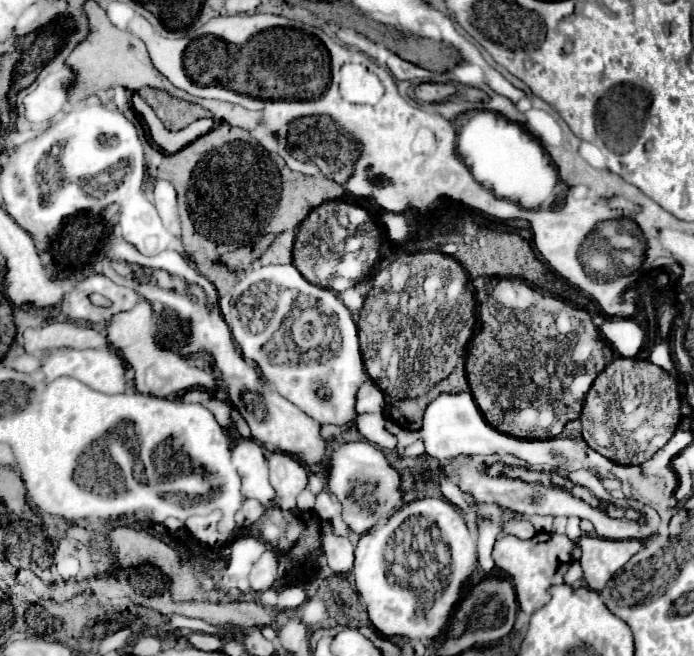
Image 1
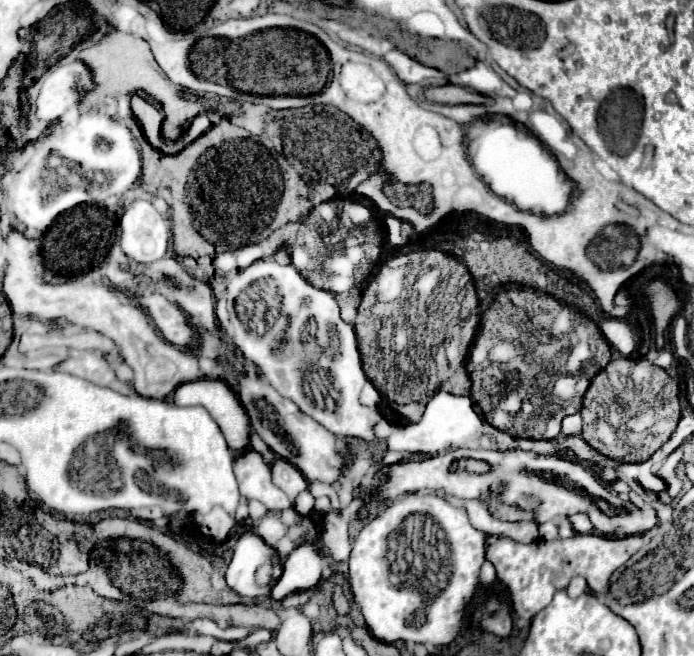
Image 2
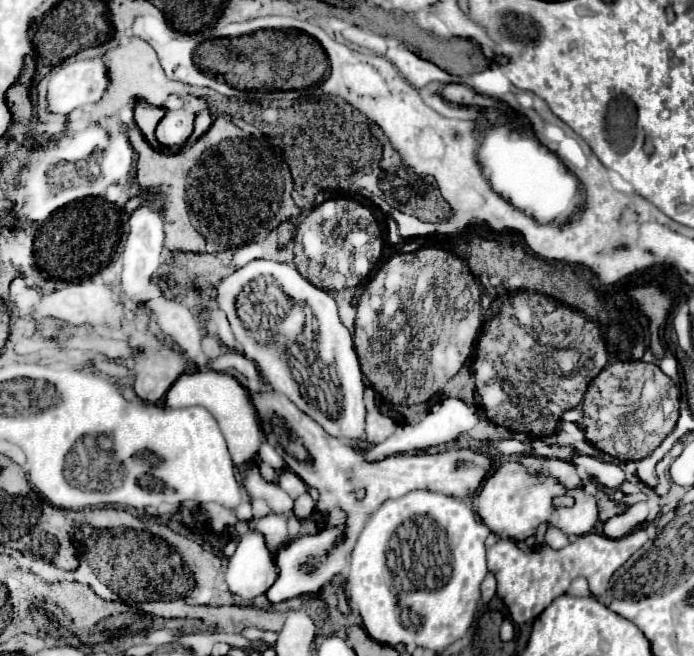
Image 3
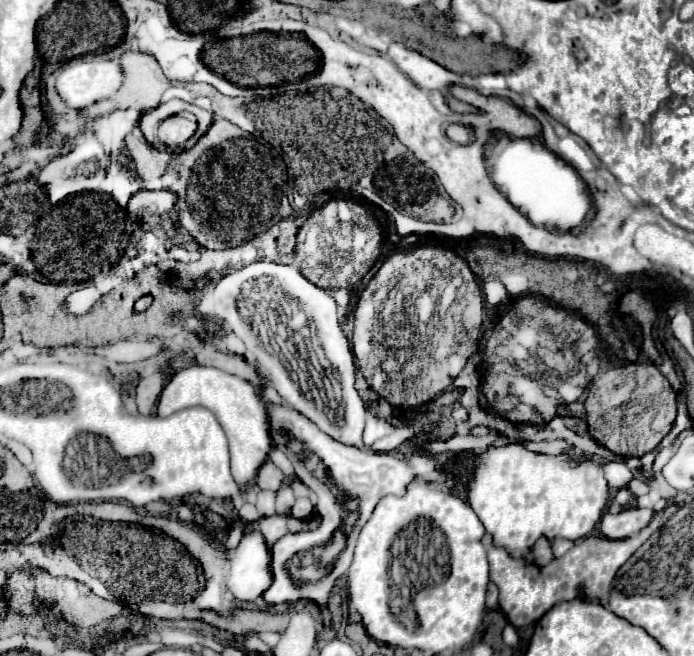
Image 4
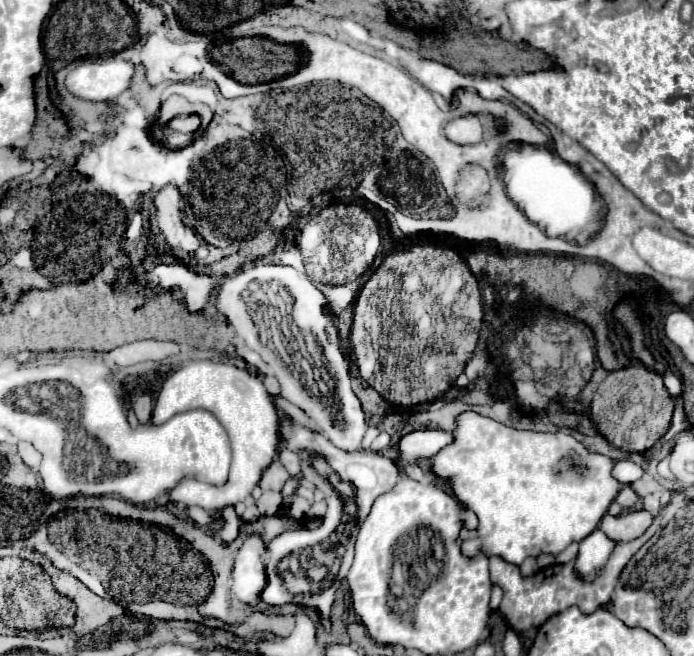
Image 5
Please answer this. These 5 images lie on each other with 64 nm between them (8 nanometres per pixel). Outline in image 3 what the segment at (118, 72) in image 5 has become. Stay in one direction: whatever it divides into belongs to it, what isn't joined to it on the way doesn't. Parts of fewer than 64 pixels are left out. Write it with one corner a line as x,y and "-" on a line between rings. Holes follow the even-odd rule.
80,50
78,54
66,58
62,64
54,66
50,70
50,78
48,78
48,94
46,94
46,110
52,114
66,114
74,108
82,108
86,104
92,104
96,100
100,100
100,96
104,94
108,82
106,82
106,66
102,66
102,62
98,62
96,50

